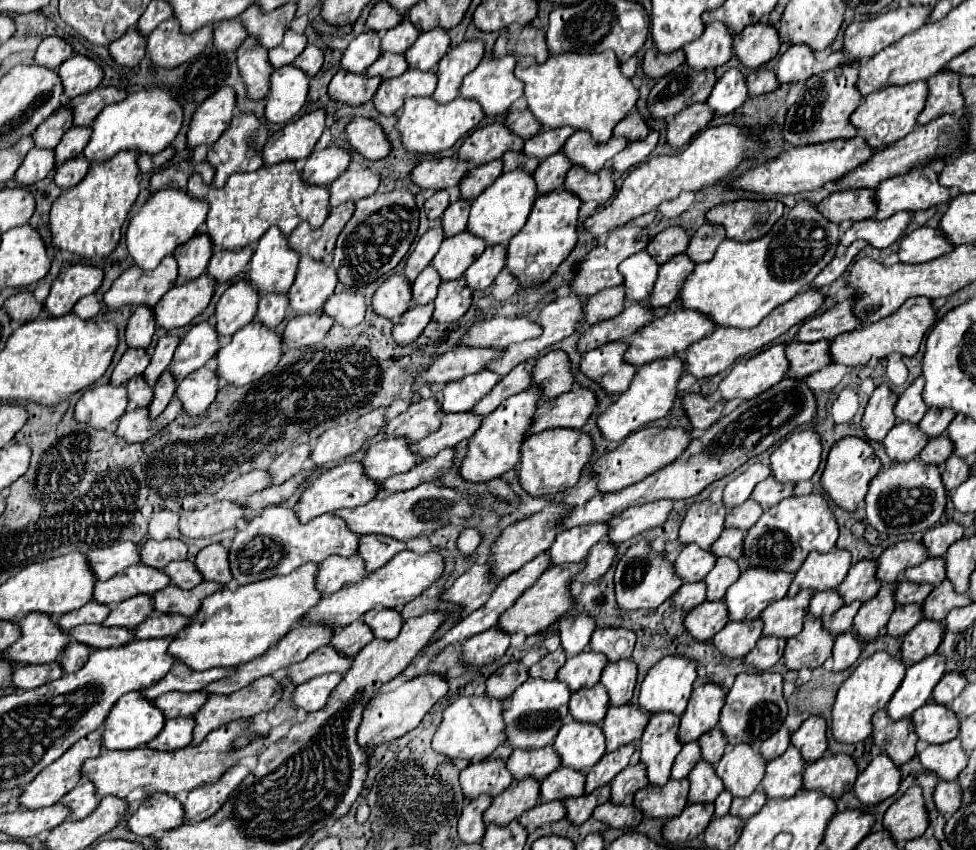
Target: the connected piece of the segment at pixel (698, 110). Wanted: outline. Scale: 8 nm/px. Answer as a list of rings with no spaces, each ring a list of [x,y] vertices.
[[[696,103],[684,111],[680,111],[672,121],[668,121],[666,129],[666,143],[672,149],[682,149],[690,143],[692,135],[702,131],[714,113],[708,109],[706,103]]]

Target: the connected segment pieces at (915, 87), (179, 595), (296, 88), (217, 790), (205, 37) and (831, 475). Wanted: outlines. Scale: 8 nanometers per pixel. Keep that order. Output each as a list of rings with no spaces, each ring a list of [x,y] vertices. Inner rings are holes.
[[[916,81],[916,83],[908,83],[908,85],[888,85],[884,89],[878,89],[878,91],[866,95],[862,105],[852,113],[850,121],[862,131],[862,137],[870,145],[896,143],[898,139],[906,137],[914,129],[918,115],[924,109],[926,97],[928,97],[926,81]]]
[[[202,581],[200,585],[196,585],[196,589],[180,589],[180,587],[170,585],[164,591],[158,591],[154,595],[156,611],[158,613],[180,613],[180,615],[194,617],[200,611],[202,599],[206,599],[208,595],[212,595],[220,589],[224,589],[224,585],[220,585],[216,581]]]
[[[294,65],[274,69],[266,97],[266,119],[270,123],[288,123],[302,109],[308,95],[308,77]]]
[[[234,765],[230,771],[226,771],[214,785],[204,785],[200,789],[194,789],[188,793],[188,799],[184,801],[186,821],[204,821],[210,819],[220,807],[228,801],[230,793],[242,783],[244,777],[250,775],[250,769],[244,765]]]
[[[168,19],[148,35],[148,55],[156,67],[174,69],[198,55],[212,39],[214,27],[202,27],[192,35],[184,35],[176,19]]]
[[[844,437],[840,441],[836,441],[828,453],[826,459],[826,467],[820,479],[820,485],[824,489],[824,493],[842,509],[846,511],[854,511],[866,497],[866,489],[870,479],[876,477],[876,473],[880,471],[880,459],[876,457],[874,449],[870,447],[868,441],[858,439],[858,437]]]

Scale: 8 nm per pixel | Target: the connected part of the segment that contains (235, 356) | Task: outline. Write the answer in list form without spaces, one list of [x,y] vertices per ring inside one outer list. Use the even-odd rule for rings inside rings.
[[[252,321],[250,325],[242,327],[238,333],[234,333],[232,341],[216,353],[216,361],[218,361],[216,375],[220,381],[224,381],[228,385],[248,385],[252,381],[258,381],[260,377],[264,377],[268,371],[272,371],[276,367],[276,363],[280,361],[280,355],[282,355],[280,335],[276,335],[274,331],[268,331],[262,323]]]

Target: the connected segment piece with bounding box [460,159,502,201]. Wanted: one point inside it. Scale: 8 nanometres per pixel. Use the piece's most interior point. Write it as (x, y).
(478, 178)

